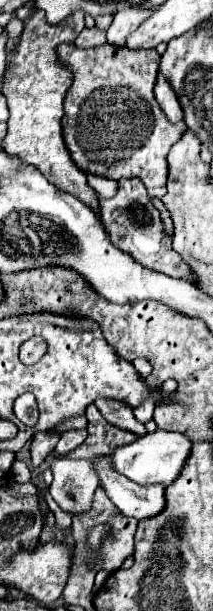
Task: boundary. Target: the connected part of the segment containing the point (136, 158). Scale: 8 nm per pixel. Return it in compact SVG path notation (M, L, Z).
M64 43L58 47L58 55L62 63L74 71L74 83L64 101L64 141L76 165L86 173L116 181L122 177L140 177L152 197L164 197L168 179L166 155L182 137L182 131L186 131L186 123L170 123L154 99L152 89L160 65L160 55L156 49L130 51L124 47L112 47L110 43L78 49L74 43Z

